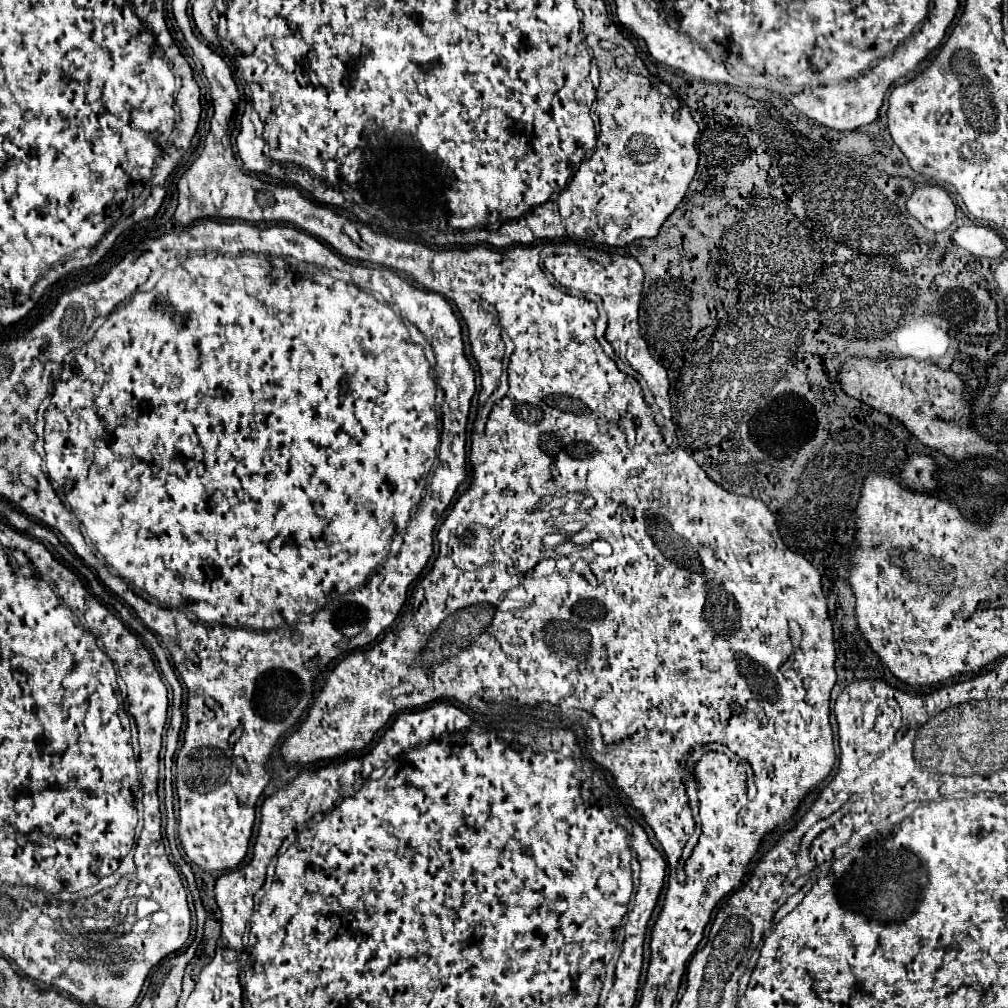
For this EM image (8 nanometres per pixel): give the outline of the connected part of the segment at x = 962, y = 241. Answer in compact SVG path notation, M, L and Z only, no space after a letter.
M961 225L953 231L953 241L977 257L1001 257L1005 253L1003 239L987 227L981 225Z

